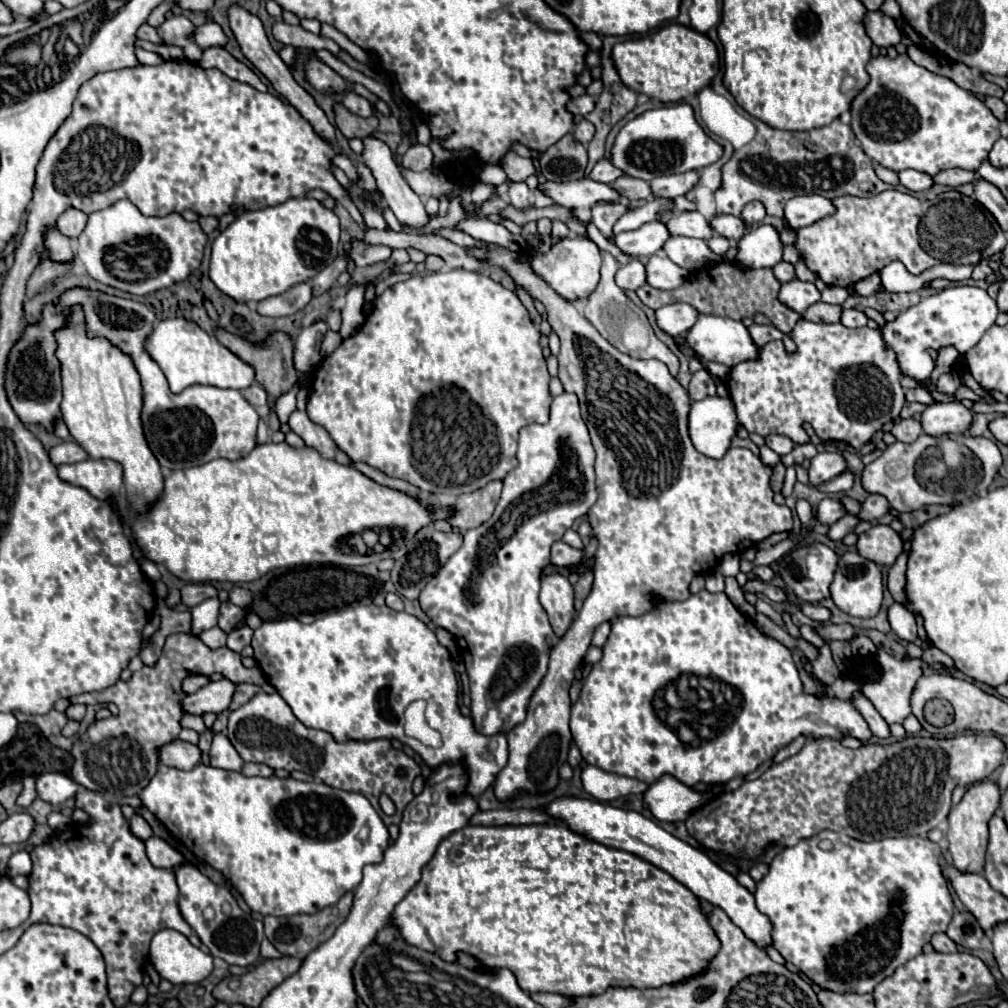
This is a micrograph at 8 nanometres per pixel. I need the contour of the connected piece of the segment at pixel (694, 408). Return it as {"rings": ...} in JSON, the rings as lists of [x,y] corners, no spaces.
{"rings":[[[708,397],[690,405],[688,433],[696,451],[706,457],[724,457],[736,435],[736,427],[736,409],[728,397]]]}

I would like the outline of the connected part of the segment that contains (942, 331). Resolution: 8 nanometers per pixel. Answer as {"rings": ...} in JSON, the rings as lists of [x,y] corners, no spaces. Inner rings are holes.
{"rings":[[[962,285],[942,289],[936,295],[922,299],[920,303],[908,307],[904,313],[898,313],[894,321],[886,321],[878,329],[882,333],[886,349],[894,351],[902,375],[920,381],[932,373],[932,357],[928,349],[940,351],[952,345],[958,347],[960,353],[964,353],[980,341],[980,337],[988,331],[988,327],[994,325],[996,317],[998,317],[996,301],[984,289]]]}

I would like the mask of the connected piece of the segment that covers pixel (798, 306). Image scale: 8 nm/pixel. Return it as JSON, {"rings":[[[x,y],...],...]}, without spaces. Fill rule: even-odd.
{"rings":[[[792,279],[780,287],[778,299],[788,309],[792,309],[796,313],[804,313],[810,305],[820,301],[820,291],[814,287],[814,283],[804,283],[804,281]]]}

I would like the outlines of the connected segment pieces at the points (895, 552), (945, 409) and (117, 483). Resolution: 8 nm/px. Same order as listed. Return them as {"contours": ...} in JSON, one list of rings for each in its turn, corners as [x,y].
{"contours":[[[[872,525],[866,533],[858,535],[856,549],[862,557],[878,565],[892,565],[902,553],[902,539],[888,525]]],[[[934,403],[922,411],[922,429],[926,435],[940,437],[946,433],[966,433],[972,423],[972,411],[962,403]]],[[[86,459],[72,465],[60,465],[58,475],[62,481],[86,489],[96,499],[120,495],[124,473],[122,465],[112,459]]]]}

